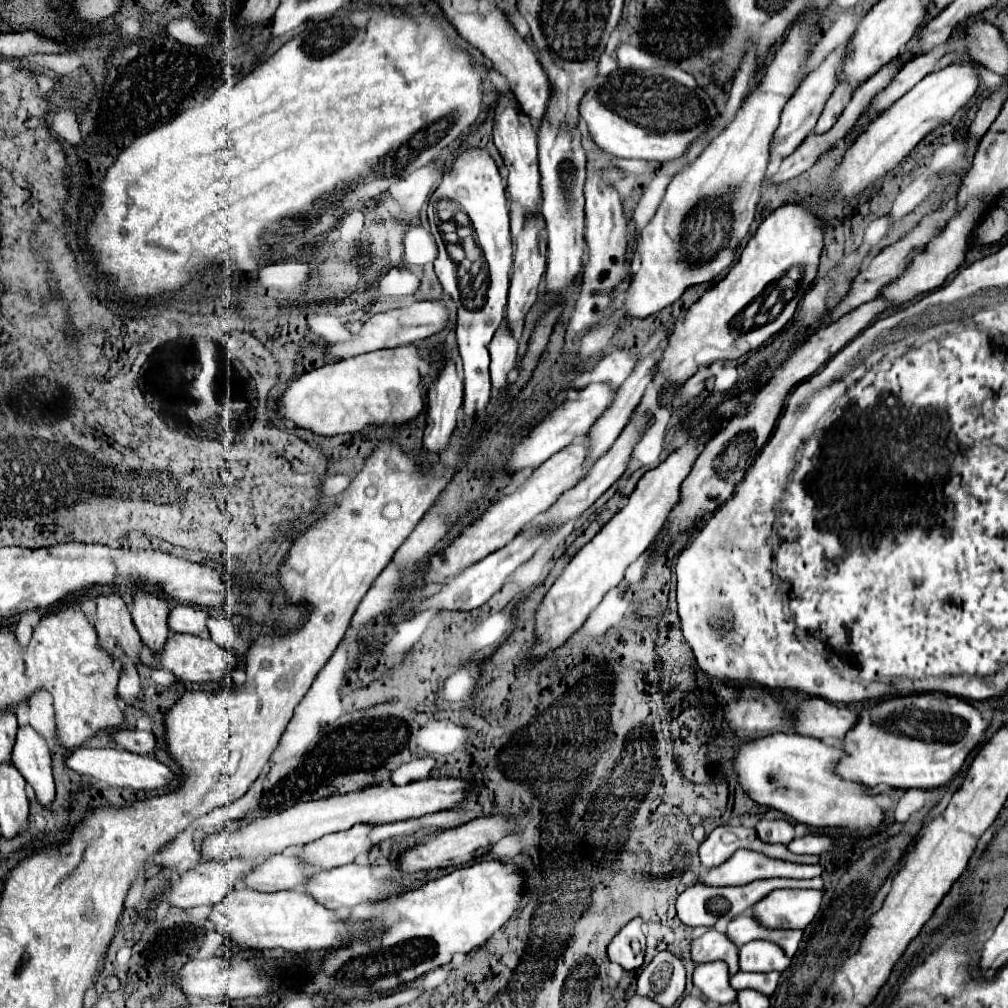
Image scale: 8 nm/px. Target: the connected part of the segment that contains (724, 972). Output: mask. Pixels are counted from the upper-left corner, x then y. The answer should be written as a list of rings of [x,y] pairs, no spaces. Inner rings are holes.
[[[724,961],[700,963],[694,969],[694,985],[706,995],[706,999],[720,1005],[736,1001],[736,991],[730,987],[730,973]]]

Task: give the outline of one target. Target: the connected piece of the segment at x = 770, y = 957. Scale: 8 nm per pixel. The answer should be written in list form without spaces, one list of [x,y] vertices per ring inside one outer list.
[[[756,939],[740,947],[740,969],[754,973],[784,971],[790,965],[790,957],[778,943]]]

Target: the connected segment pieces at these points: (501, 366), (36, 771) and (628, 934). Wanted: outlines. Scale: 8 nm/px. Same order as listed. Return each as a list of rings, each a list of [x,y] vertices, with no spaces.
[[[506,319],[500,325],[500,331],[496,331],[496,337],[488,345],[492,363],[490,363],[490,375],[492,375],[492,387],[498,391],[506,391],[510,385],[510,379],[516,369],[516,349],[518,341],[514,339]]]
[[[30,725],[18,727],[10,761],[34,787],[36,799],[44,807],[50,805],[54,801],[54,779],[46,739],[40,733],[36,733],[36,729],[32,729]]]
[[[636,917],[628,921],[610,941],[608,945],[608,957],[610,961],[622,965],[626,971],[634,971],[642,965],[644,961],[644,949],[646,949],[646,939],[640,929],[642,919]]]

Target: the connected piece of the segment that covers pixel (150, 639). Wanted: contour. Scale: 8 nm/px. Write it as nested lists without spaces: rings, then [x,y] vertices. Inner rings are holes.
[[[138,589],[132,593],[132,619],[142,637],[142,643],[158,651],[166,643],[168,631],[168,603],[150,591]]]

